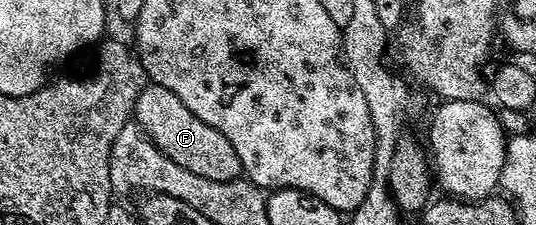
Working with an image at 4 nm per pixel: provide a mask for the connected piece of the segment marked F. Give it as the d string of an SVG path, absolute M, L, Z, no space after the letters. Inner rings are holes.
M154 84L144 86L143 91L137 96L135 101L134 121L139 127L149 135L153 144L169 156L169 160L181 164L181 168L189 168L196 176L205 176L205 180L221 180L228 182L243 174L243 165L234 150L233 144L225 140L217 128L211 128L205 124L198 116L193 116L185 104L181 104L181 99L169 88L161 88Z

